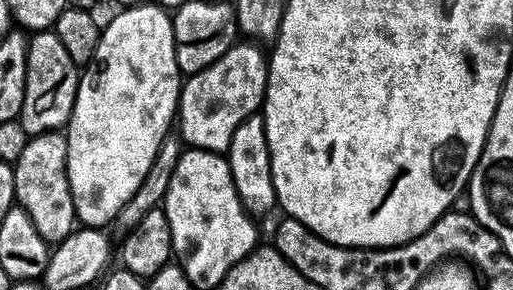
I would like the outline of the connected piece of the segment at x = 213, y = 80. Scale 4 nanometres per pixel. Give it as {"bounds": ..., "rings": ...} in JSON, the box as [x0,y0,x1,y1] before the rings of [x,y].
{"bounds":[177,42,269,153],"rings":[[[257,42],[235,43],[223,58],[211,62],[211,66],[199,70],[182,83],[177,114],[180,123],[185,123],[183,140],[188,147],[228,153],[231,138],[235,138],[235,130],[239,130],[239,122],[262,111],[269,61],[266,49],[260,47],[264,48]]]}

